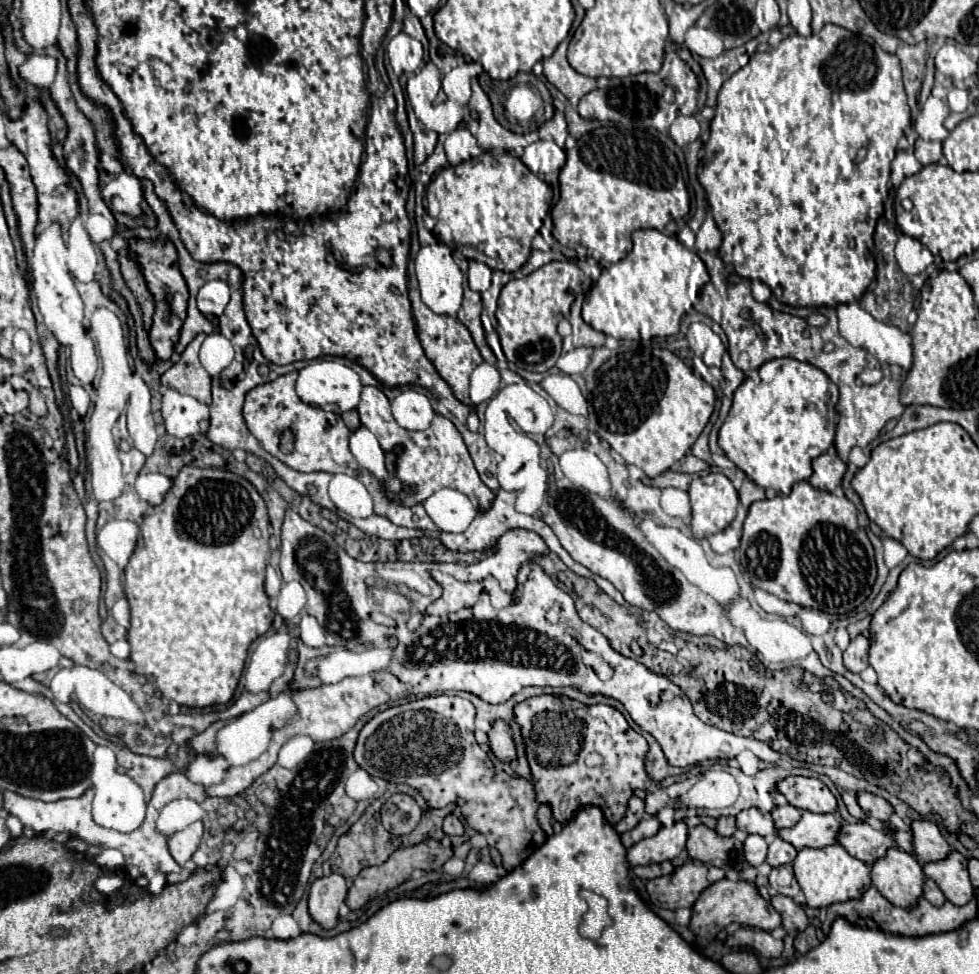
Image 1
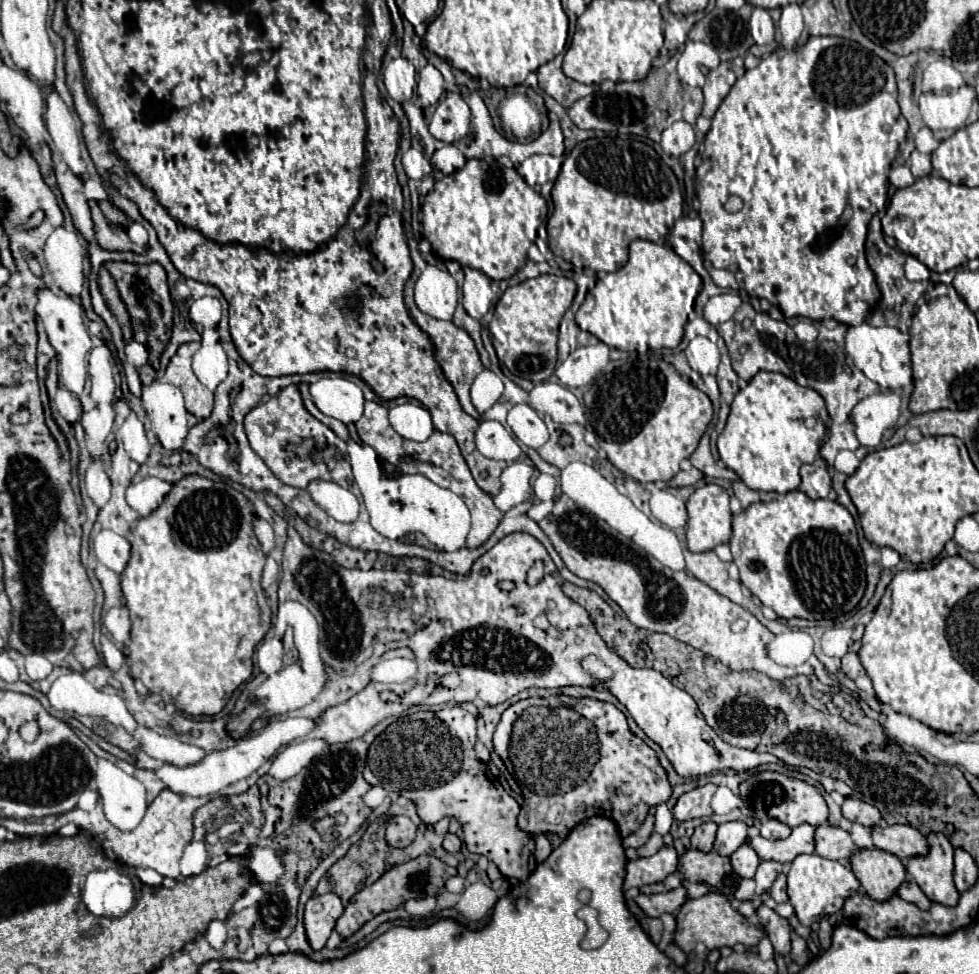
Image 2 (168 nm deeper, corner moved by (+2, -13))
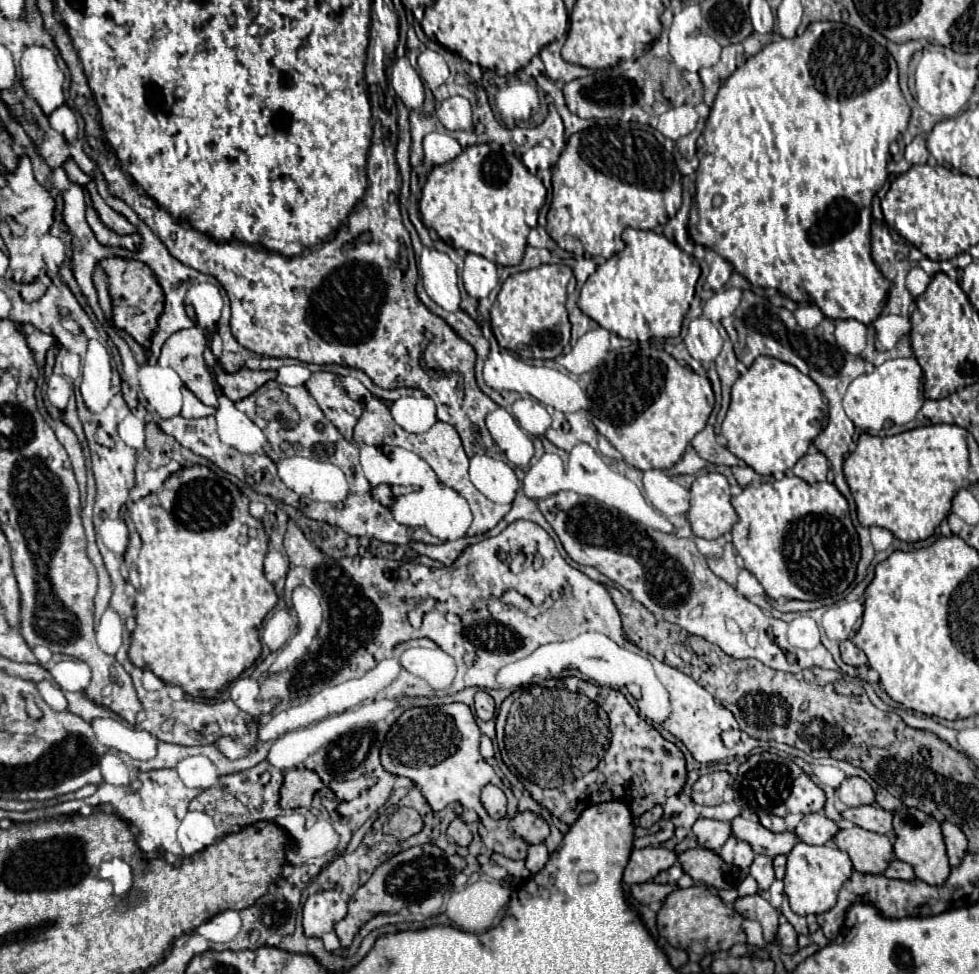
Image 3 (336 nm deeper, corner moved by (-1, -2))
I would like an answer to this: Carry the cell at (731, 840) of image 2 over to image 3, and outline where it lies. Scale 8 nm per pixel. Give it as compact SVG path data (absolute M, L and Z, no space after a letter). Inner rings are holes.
M699 819L695 821L691 835L699 847L719 851L723 847L723 841L727 841L727 837L731 835L731 825L715 819Z

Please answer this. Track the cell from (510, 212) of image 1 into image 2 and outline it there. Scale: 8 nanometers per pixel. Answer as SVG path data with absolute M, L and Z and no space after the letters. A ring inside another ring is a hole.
M468 160L462 170L436 180L424 198L422 214L424 238L432 244L434 254L444 260L456 260L460 266L480 270L492 280L508 280L526 264L526 252L535 242L539 226L547 219L548 208L546 200L534 192L514 168L494 166L486 160Z

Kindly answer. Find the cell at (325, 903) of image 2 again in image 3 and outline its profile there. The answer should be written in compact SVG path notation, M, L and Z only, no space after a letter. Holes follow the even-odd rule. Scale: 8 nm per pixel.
M321 891L307 897L303 905L303 929L307 937L321 937L333 931L335 923L347 915L347 901L339 891Z

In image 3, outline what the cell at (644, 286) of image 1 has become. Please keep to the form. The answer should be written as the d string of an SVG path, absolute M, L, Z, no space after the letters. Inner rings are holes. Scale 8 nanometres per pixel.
M625 229L621 239L625 241L625 249L599 265L597 271L589 275L587 283L581 287L581 297L577 303L579 309L583 309L583 313L595 319L601 327L617 333L623 339L643 342L653 337L679 337L683 317L696 294L696 285L701 275L699 265L693 263L693 259L675 243L671 243L665 235L657 235L653 231Z

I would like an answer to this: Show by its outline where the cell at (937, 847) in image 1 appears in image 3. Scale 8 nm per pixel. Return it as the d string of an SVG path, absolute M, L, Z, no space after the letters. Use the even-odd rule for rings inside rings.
M865 805L865 807L861 807L861 811L859 811L859 807L843 809L841 815L843 815L843 819L853 821L855 825L859 825L867 831L893 835L891 833L891 813L881 809L879 805Z

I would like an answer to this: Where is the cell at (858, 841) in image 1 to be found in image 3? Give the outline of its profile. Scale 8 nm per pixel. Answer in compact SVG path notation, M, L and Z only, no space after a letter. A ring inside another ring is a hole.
M823 813L805 815L793 829L795 837L807 845L825 845L837 831L837 825Z

